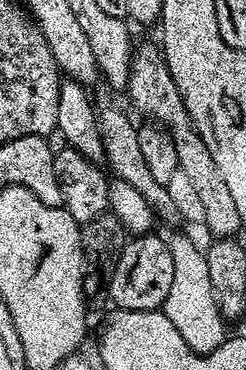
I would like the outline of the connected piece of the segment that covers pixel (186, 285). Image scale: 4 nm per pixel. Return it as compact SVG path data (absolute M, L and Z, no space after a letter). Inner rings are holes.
M187 236L170 237L169 243L173 254L173 283L169 286L169 294L161 310L169 318L169 322L177 326L181 338L185 338L185 342L194 352L212 352L228 339L229 331L227 332L228 325L217 310L217 302L213 298L207 253Z

